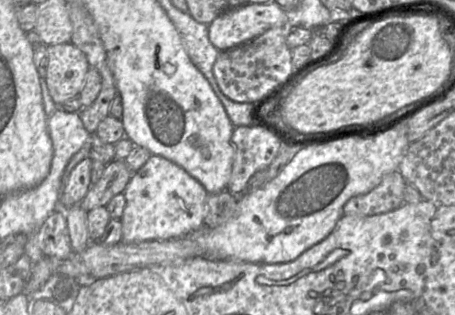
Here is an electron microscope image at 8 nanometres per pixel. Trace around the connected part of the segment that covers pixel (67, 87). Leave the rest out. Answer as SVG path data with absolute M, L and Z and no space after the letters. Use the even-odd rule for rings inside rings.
M72 43L47 46L46 83L57 105L80 95L90 65L86 55Z

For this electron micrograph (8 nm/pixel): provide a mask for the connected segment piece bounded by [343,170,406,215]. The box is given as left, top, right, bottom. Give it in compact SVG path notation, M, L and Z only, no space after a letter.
M392 171L368 193L350 198L343 207L343 215L377 215L392 211L404 203L405 185L400 171Z

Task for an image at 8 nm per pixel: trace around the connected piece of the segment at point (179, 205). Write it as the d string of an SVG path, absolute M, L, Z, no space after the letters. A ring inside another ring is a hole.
M151 155L127 184L122 218L122 242L177 239L204 226L208 192L203 185L172 161Z

